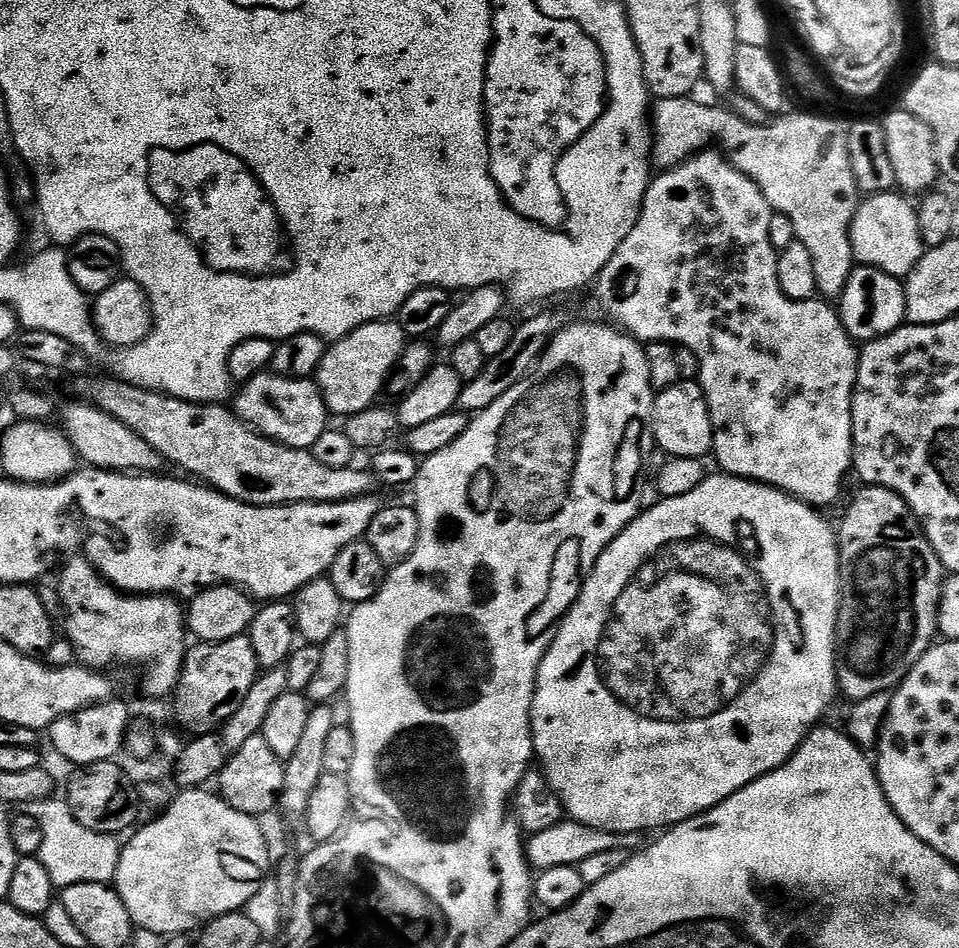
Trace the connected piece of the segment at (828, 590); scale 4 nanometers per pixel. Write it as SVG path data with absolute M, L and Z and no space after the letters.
M727 474L709 475L701 484L694 486L690 494L682 494L678 498L669 500L657 499L653 508L645 507L640 515L617 534L614 542L606 546L606 550L598 558L592 573L584 579L582 590L578 598L572 604L556 628L556 636L552 644L546 650L546 654L540 663L536 689L534 690L534 702L532 703L532 751L538 761L539 771L543 772L562 802L565 813L571 819L580 824L594 826L594 830L606 830L607 832L639 832L648 834L651 828L667 829L674 824L681 824L703 812L709 812L714 806L718 806L726 798L730 798L738 790L742 790L750 782L770 774L783 764L798 750L798 746L812 733L812 729L821 723L820 720L828 712L828 707L838 700L838 685L836 682L836 623L840 613L840 598L842 589L840 586L840 541L834 524L824 517L823 511L817 510L811 504L803 504L798 498L786 494L777 488L771 488L769 484L759 484L753 480L743 480L737 476Z

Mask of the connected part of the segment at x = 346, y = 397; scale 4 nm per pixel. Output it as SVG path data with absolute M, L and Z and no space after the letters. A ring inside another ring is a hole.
M395 319L376 320L335 341L322 358L314 377L333 417L347 418L377 403L386 374L395 368L406 337Z

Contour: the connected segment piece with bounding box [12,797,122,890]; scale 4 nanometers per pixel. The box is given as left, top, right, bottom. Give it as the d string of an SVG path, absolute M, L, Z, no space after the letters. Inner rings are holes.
M52 797L42 802L18 803L12 810L15 815L37 819L42 828L42 848L38 858L46 866L46 874L50 874L50 882L56 889L63 890L76 883L108 884L115 881L121 841L116 836L87 830L74 817L65 799Z

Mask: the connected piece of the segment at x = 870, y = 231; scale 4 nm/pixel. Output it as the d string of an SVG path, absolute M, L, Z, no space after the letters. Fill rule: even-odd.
M895 191L877 192L861 199L850 226L850 242L857 265L877 268L891 276L904 278L914 270L926 249L918 234L918 218L914 204L908 201L911 199L907 195L896 195Z

